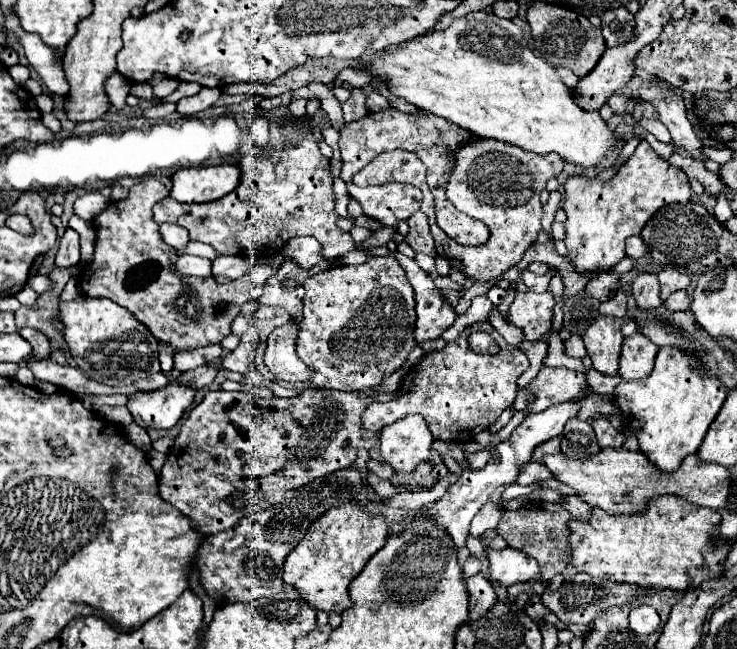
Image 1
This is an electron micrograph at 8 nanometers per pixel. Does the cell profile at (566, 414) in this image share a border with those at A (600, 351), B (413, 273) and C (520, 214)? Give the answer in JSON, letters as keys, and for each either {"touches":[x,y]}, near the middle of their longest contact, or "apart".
{"A":"apart","B":"apart","C":"apart"}

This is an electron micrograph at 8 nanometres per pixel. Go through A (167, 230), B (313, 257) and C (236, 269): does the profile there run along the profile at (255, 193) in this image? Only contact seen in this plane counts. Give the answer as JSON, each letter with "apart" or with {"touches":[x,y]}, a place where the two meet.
{"A":{"touches":[178,226]},"B":{"touches":[306,235]},"C":{"touches":[234,255]}}

